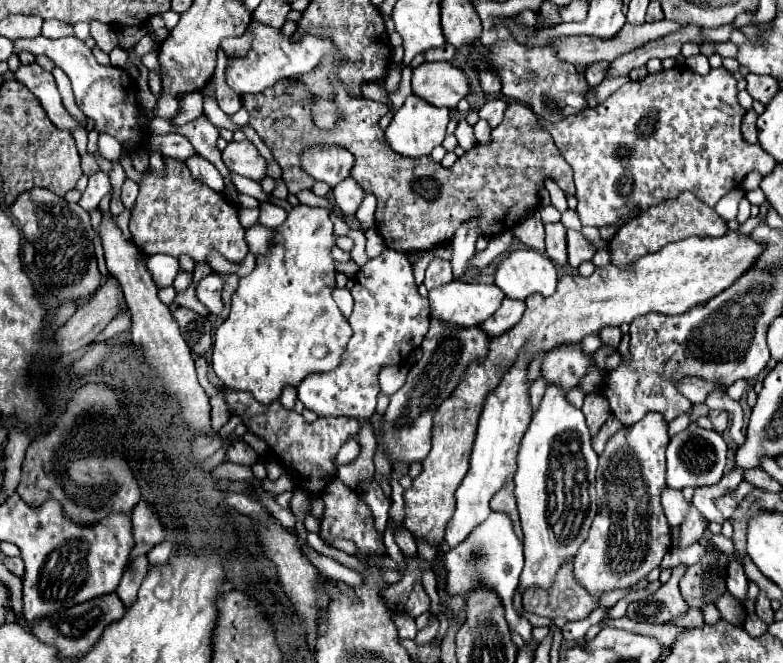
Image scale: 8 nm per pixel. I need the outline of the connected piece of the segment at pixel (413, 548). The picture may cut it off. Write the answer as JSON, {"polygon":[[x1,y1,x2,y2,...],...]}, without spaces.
{"polygon":[[403,528,395,529,394,539,406,557,417,556,417,545,415,543,415,538,409,531]]}

